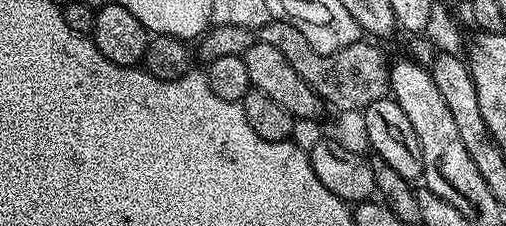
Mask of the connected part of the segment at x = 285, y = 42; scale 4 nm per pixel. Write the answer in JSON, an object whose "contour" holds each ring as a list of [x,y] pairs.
{"contour":[[[278,19],[265,24],[258,38],[279,49],[300,78],[313,88],[323,103],[336,108],[335,111],[363,111],[389,93],[390,62],[378,47],[370,44],[371,41],[359,40],[334,53],[319,54],[299,29]]]}

